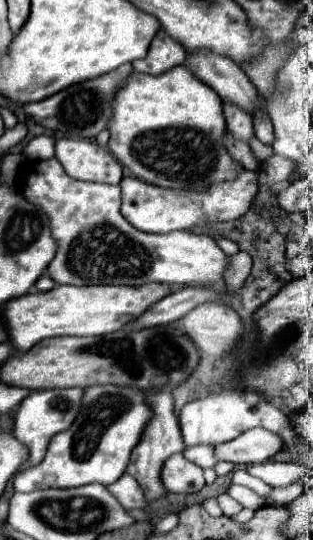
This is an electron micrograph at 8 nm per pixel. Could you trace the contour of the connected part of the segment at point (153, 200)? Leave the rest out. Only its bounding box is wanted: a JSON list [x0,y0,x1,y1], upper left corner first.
[122,171,258,233]

